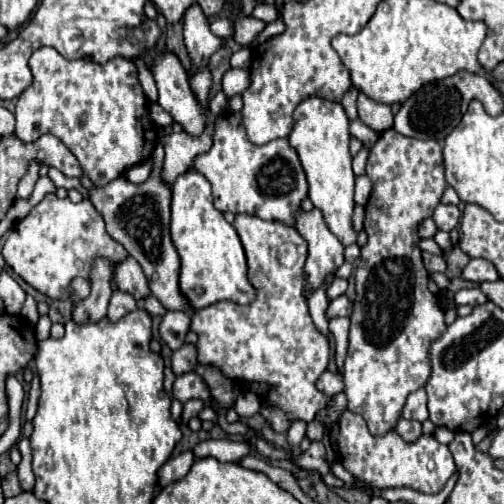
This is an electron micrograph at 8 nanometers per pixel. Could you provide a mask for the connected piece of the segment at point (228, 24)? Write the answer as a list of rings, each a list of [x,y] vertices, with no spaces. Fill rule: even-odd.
[[[214,19],[210,23],[210,29],[218,37],[230,37],[232,35],[232,21],[230,19]]]

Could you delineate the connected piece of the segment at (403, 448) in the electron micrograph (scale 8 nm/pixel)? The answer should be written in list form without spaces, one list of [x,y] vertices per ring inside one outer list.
[[[342,411],[338,421],[336,451],[340,463],[364,485],[374,489],[388,487],[412,487],[422,493],[440,493],[450,475],[456,471],[456,463],[448,445],[442,445],[434,435],[422,435],[414,443],[404,441],[394,429],[386,435],[372,435],[366,427],[362,415],[352,411]]]

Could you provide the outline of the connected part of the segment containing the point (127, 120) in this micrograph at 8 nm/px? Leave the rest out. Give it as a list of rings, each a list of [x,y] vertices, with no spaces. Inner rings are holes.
[[[40,47],[30,57],[30,69],[34,81],[18,95],[16,103],[16,137],[24,143],[34,143],[40,135],[58,137],[80,161],[84,173],[96,187],[108,185],[112,179],[124,175],[136,163],[146,161],[158,141],[156,125],[148,119],[148,99],[140,87],[136,65],[130,59],[116,57],[100,65],[92,59],[66,59],[54,47]]]

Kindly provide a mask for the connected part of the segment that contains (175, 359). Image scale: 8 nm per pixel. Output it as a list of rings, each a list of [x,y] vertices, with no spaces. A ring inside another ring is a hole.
[[[184,343],[180,349],[176,349],[176,351],[172,353],[172,371],[174,371],[176,375],[194,371],[196,365],[198,365],[198,359],[196,359],[196,347],[194,347],[194,345]]]

